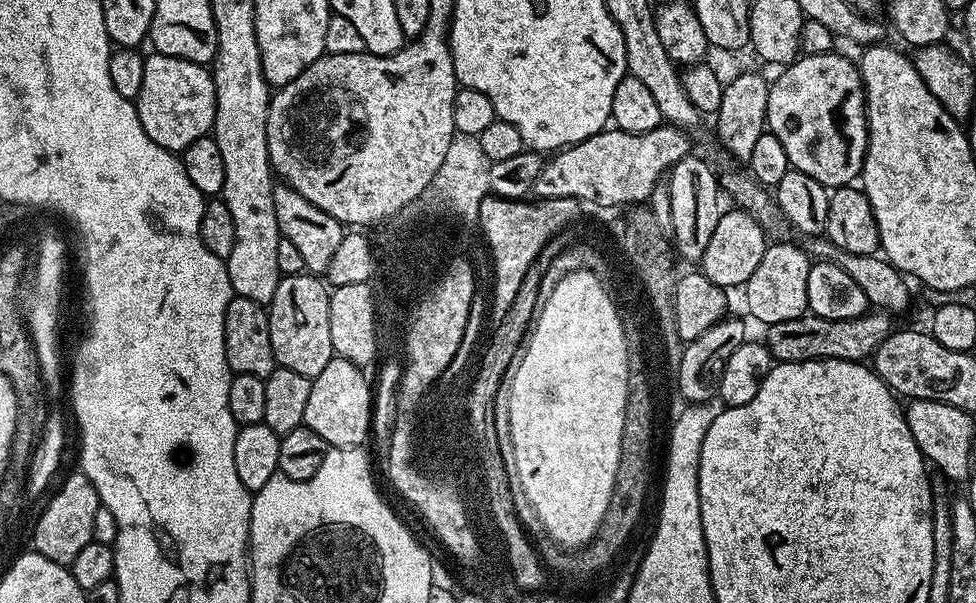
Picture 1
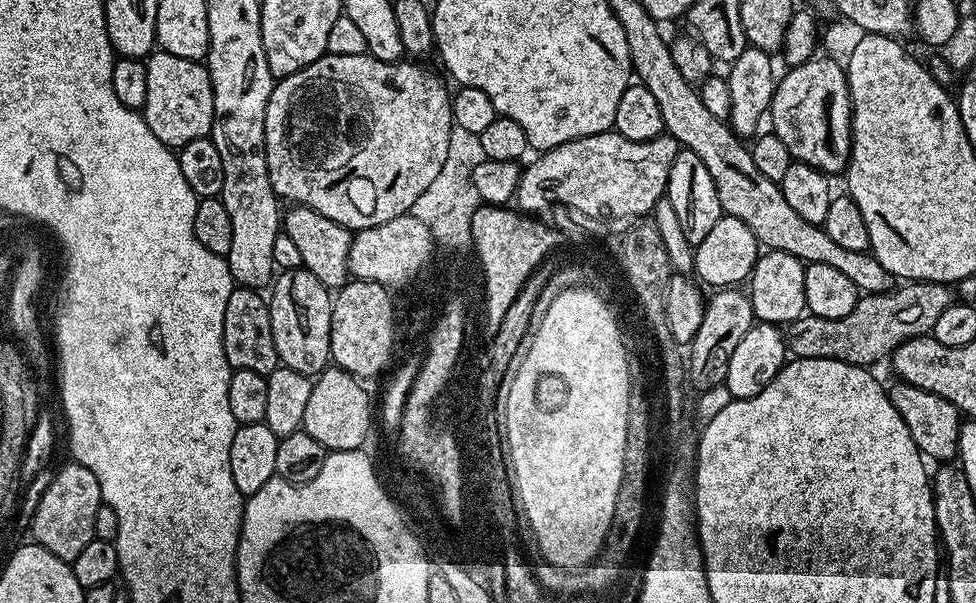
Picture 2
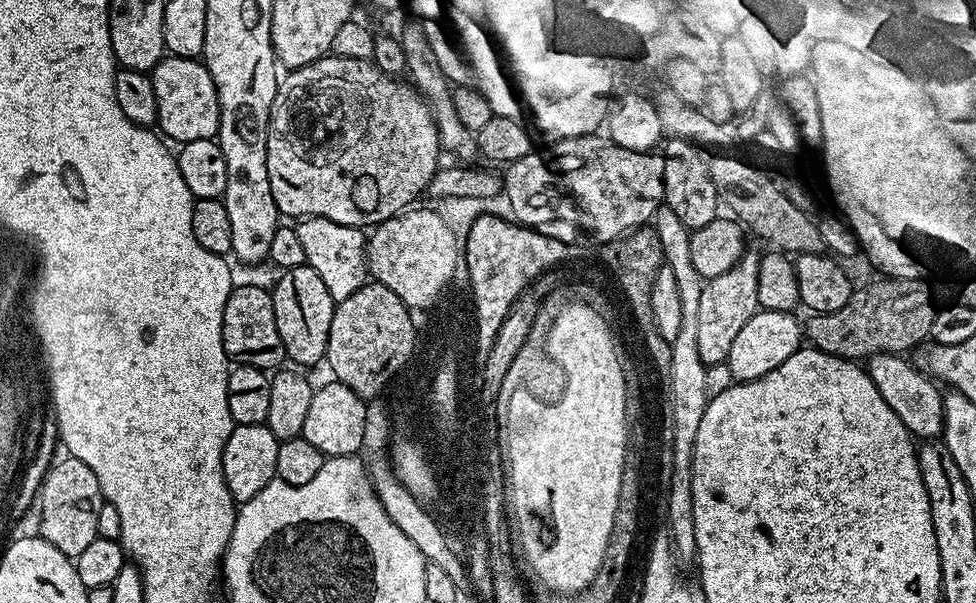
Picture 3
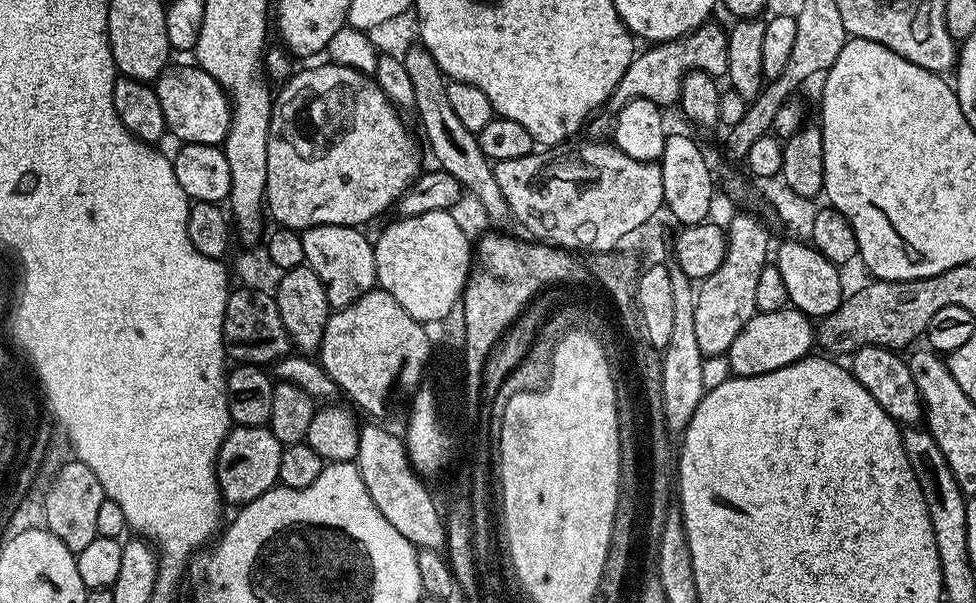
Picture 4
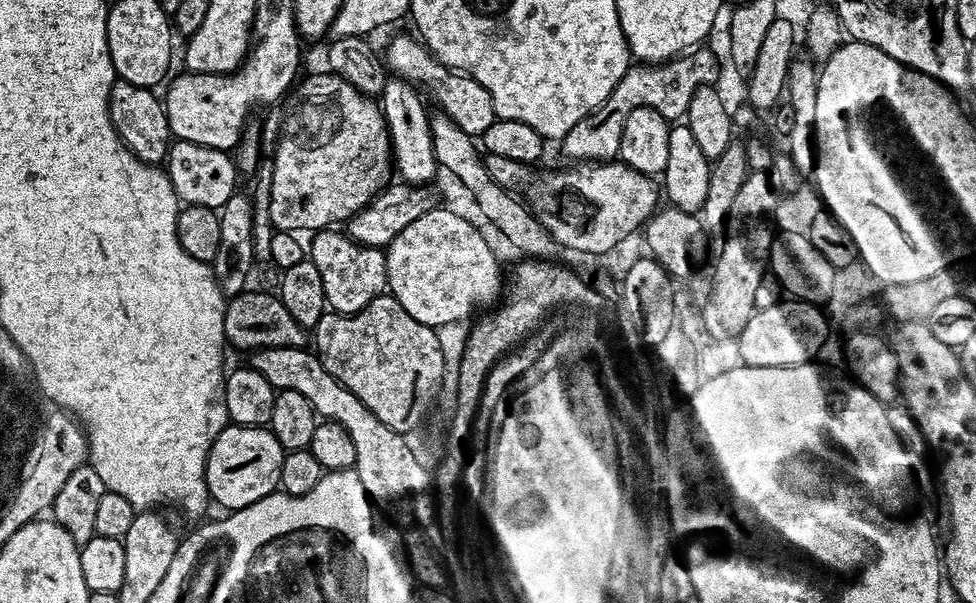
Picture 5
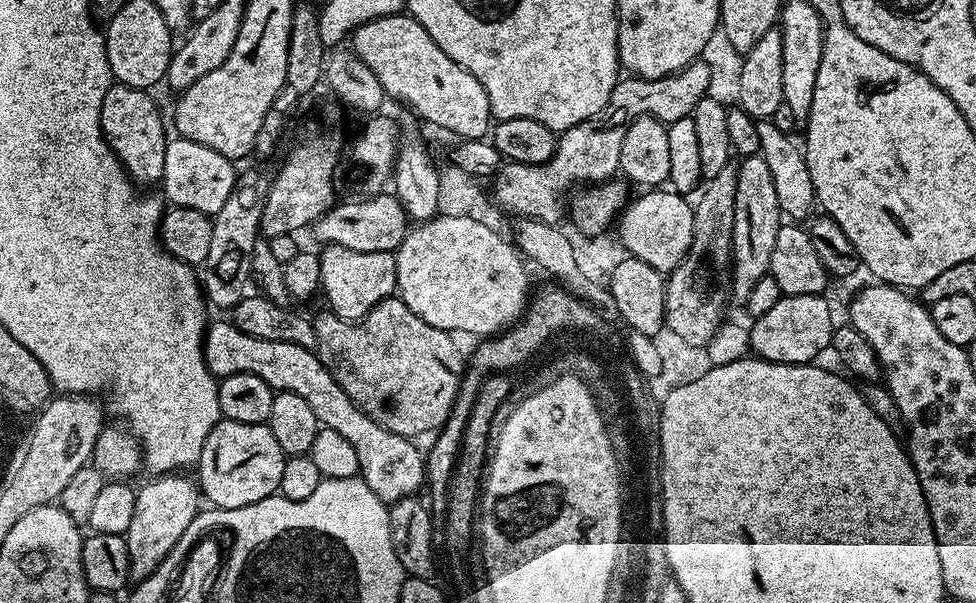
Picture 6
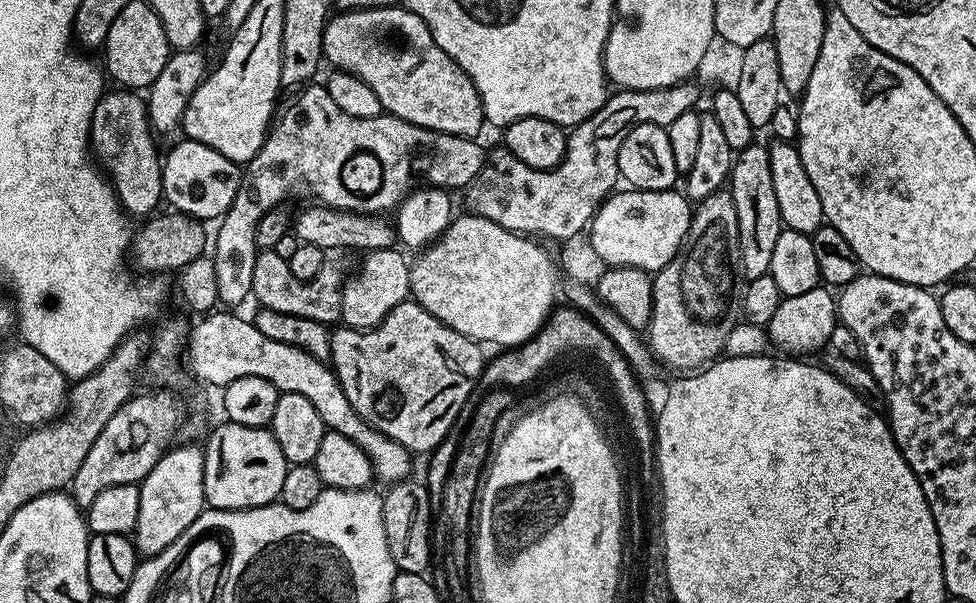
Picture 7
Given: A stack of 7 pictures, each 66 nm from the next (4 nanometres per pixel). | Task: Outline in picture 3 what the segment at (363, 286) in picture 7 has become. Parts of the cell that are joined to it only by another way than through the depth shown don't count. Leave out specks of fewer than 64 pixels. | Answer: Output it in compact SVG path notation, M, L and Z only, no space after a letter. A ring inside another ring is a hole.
M310 216L301 219L295 225L295 230L306 253L306 264L312 267L318 278L322 278L326 290L330 290L332 300L339 302L350 298L350 294L354 294L354 290L361 288L369 279L366 236L361 229L330 222L330 218Z

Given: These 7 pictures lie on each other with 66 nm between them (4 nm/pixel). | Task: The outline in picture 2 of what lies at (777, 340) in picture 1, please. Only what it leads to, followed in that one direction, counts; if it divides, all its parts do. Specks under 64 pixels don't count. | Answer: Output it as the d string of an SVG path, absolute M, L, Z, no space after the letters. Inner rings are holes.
M908 282L890 292L861 295L860 301L846 318L818 318L805 314L783 329L785 349L795 359L830 358L847 364L873 366L880 359L891 357L902 342L915 336L927 336L942 310L954 303L953 289L946 284Z

